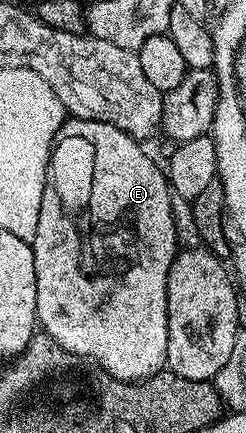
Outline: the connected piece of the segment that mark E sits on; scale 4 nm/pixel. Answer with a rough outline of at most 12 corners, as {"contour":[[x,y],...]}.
{"contour":[[60,127],[36,316],[120,382],[168,361],[165,171]]}

